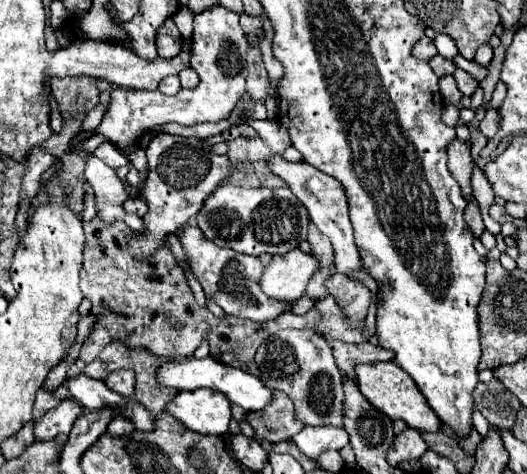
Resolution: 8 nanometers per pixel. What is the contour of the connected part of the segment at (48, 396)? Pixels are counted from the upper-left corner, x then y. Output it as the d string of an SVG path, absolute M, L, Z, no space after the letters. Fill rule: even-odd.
M60 385L56 391L40 389L36 393L36 403L34 403L34 421L38 421L48 409L56 407L64 399L72 399L72 395L68 393L68 385Z

